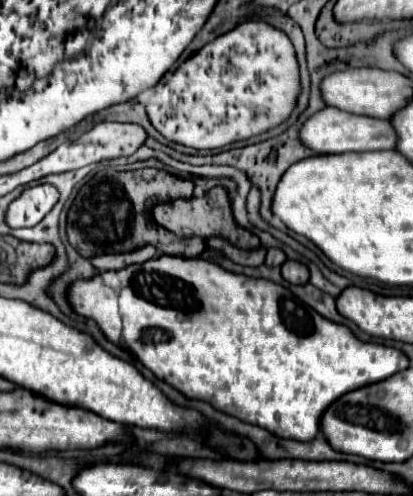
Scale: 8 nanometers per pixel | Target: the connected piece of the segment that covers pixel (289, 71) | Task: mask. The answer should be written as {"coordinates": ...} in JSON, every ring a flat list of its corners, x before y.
{"coordinates":[[247,21,233,31,207,43,201,51,181,63,171,77,159,85,145,105,151,125,167,139,193,149,219,149,235,141,259,135,285,121,299,95,299,67,289,37,261,21]]}

